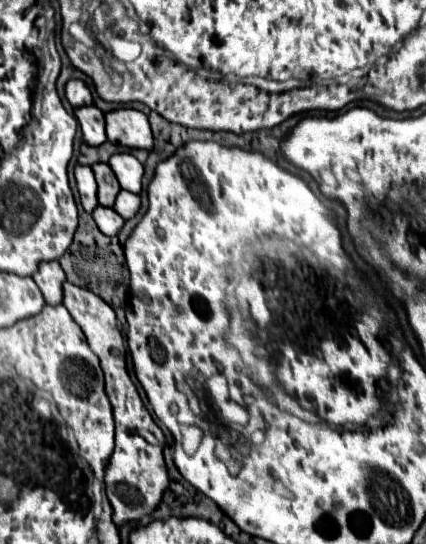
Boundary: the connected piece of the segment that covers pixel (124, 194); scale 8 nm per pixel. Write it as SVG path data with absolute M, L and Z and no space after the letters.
M120 191L116 195L116 203L112 207L122 219L130 219L136 215L136 211L140 209L140 197L134 195L134 193L128 193L128 191Z

